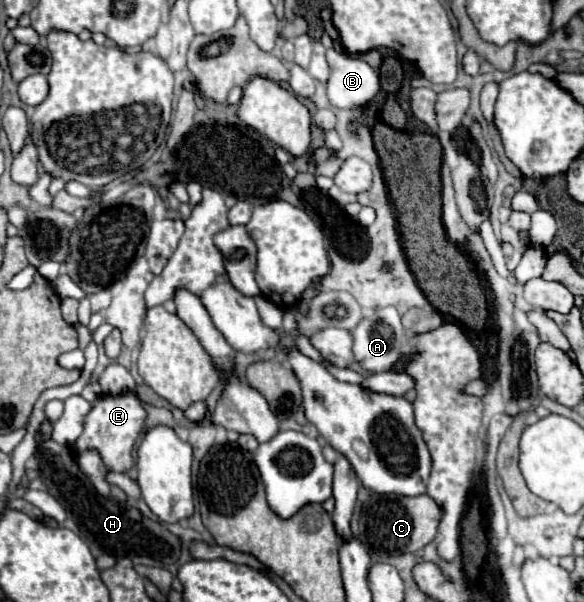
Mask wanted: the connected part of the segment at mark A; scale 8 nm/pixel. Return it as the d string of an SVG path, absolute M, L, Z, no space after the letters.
M394 307L376 309L376 313L368 319L362 319L354 329L354 357L368 373L384 373L394 367L394 363L402 355L402 347L406 341L404 327L400 323L400 315Z

